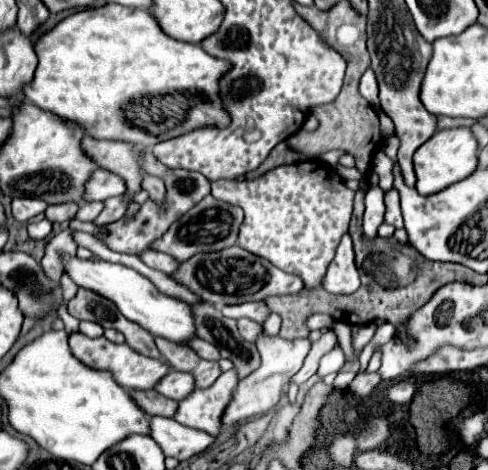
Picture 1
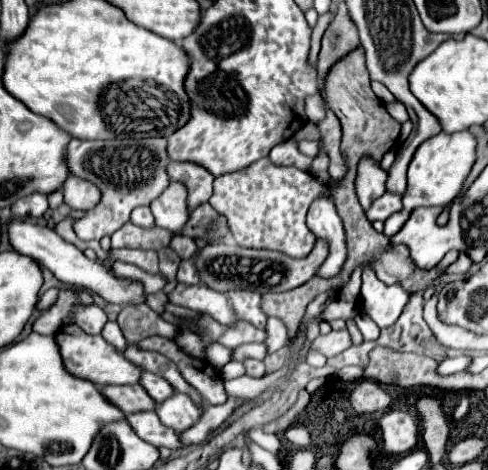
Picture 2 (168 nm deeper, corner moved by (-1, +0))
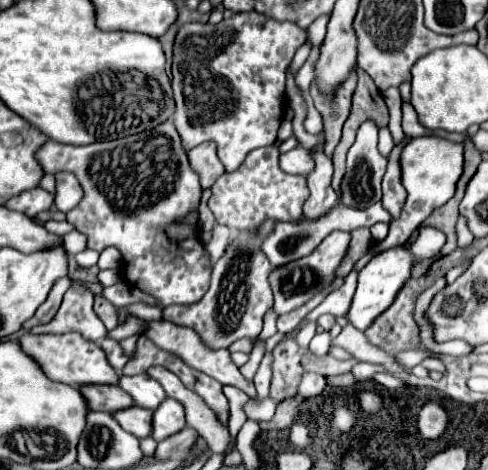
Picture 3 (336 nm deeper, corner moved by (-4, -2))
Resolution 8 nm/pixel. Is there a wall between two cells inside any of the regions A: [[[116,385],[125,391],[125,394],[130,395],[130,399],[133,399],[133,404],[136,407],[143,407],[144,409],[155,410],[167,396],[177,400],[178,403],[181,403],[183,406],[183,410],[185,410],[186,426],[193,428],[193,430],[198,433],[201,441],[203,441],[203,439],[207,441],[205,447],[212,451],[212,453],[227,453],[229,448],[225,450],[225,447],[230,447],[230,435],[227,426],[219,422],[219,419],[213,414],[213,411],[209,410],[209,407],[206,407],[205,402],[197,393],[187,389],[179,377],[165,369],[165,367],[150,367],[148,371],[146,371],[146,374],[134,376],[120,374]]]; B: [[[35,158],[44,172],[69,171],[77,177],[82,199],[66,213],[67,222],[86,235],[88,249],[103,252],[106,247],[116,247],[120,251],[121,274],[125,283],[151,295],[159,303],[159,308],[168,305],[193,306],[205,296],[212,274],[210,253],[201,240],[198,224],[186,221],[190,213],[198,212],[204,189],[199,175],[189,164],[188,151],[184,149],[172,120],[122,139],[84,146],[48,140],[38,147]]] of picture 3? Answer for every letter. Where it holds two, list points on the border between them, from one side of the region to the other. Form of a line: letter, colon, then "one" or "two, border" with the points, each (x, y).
A: two, border (145, 374), (154, 378), (168, 395)
B: one

